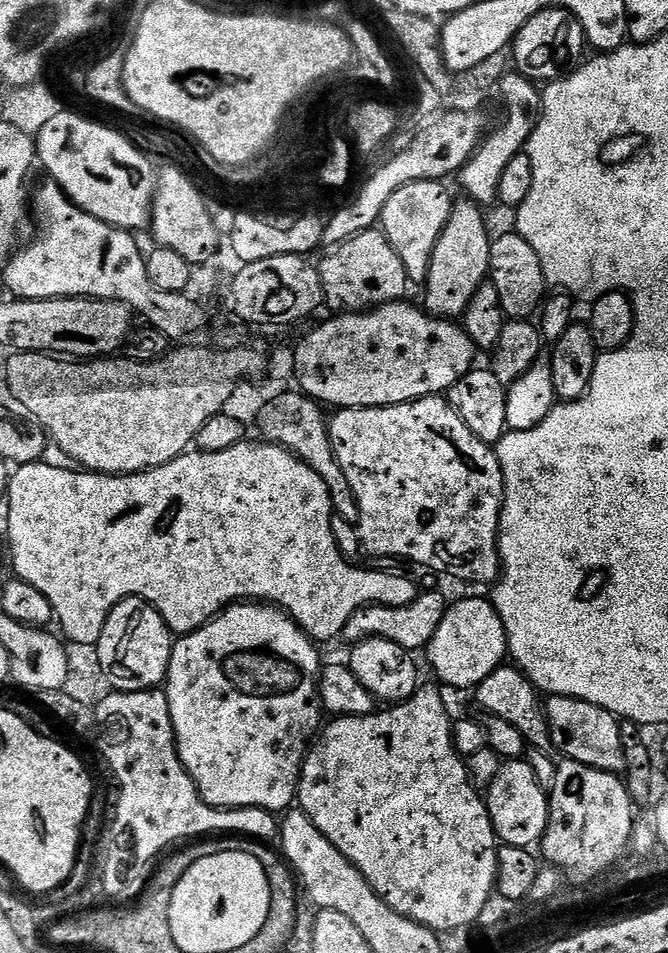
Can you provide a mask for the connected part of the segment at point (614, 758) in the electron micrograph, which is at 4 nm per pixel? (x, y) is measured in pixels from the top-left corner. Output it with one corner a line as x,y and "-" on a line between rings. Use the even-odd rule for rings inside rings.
548,696
542,711
550,729
551,747
556,747
561,757
603,772
620,774
625,771
620,741
621,721
614,713
573,696

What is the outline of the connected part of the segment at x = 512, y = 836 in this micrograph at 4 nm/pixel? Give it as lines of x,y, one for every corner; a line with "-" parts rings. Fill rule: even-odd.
527,759
501,763
494,782
486,790
488,813
497,841
510,848
531,849
539,845
548,825
548,797
549,793
539,784

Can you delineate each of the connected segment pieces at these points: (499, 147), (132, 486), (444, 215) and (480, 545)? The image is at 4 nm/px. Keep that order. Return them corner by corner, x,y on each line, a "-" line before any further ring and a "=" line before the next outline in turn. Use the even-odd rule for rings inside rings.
506,74
500,79
498,97
504,103
504,125
487,133
474,155
464,163
458,173
458,181
464,187
463,195
469,200
476,201
481,206
497,203
498,181
503,171
515,156
521,155
528,147
528,139
540,119
541,93
536,92
537,85
519,74
=
241,442
230,446
230,450
218,450
217,452
198,452
189,450
183,456
174,458
170,462
166,462
157,468
151,468
145,472
131,472
128,476
105,476
102,472
89,472
87,470
73,470
68,468
55,468
52,464
44,464
45,462
37,462
35,464
19,465
8,477
8,491
6,499
8,499
8,548
12,551
12,568
19,579
26,581
30,586
34,586
35,590
41,591
46,596
47,602
52,607
52,615
55,623
60,623
59,631
62,633
63,639
68,644
97,644
102,634
102,626
106,626
106,618
110,614
110,610
114,610
114,606
120,600
126,599
128,596
137,596
142,598
148,604
153,604
158,610
158,614
162,614
162,618
168,623
169,628
176,634
187,634
198,630
203,624
213,620
216,615
223,612
229,604
237,602
263,602
278,608
283,608
287,612
292,621
298,625
303,632
312,637
313,641
332,640
335,636
339,637
344,631
344,624
351,618
354,613
362,607
371,606
373,604
381,604
387,608
397,608
398,606
406,606
410,602
414,602
418,595
418,587
408,576
387,576
384,572
367,572
364,568
351,568
346,561
340,557
340,548
336,545
336,540
332,537
332,520
334,521
334,509
332,507
332,496
328,492
329,481
325,479
319,472
315,472
305,460
300,460
292,452
287,452
284,448
280,448
276,444
267,442
259,442
260,444
248,444
249,442
=
438,180
410,182
410,186
402,186
402,190
394,190
394,194
390,194
390,202
386,202
380,215
379,227
382,229
384,237
394,246
398,258
402,258
402,266
406,268
408,279
413,285
423,285
427,281
434,246
452,213
454,196
448,193
448,186
447,183
=
443,395
424,396
420,400
411,400
408,404
392,404
389,408
341,408
331,413
328,420
328,440
332,444
332,459
335,467
340,468
343,483
348,485
356,508
360,512
359,520
355,521
356,536
360,544
372,556
401,556
404,560
413,560
424,568
433,568
436,572
445,572
456,580
465,580
468,584
488,584
499,577
500,550
498,533
500,530
500,509
504,498
504,475
495,451
484,444
458,418
458,414
448,405

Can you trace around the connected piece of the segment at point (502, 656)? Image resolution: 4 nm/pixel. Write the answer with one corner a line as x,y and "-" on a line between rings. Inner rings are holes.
472,596
469,600
460,600
444,613
442,622
429,642
426,655
436,671
435,679
441,685
452,688
475,689
496,668
505,663
508,656
508,639
502,626
502,618
491,599

